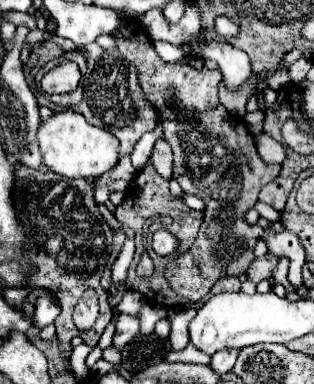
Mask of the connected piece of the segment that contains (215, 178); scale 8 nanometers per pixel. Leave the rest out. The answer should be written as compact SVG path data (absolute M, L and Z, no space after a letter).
M128 20L126 28L112 32L120 54L138 70L138 80L146 100L158 114L164 126L162 138L174 152L174 180L188 194L196 194L206 202L206 224L202 224L192 248L176 258L168 268L166 280L184 298L198 302L208 294L212 284L222 276L244 274L254 258L254 244L262 238L260 226L244 224L244 212L250 210L264 184L276 180L280 164L260 160L252 134L238 118L230 116L218 100L220 72L208 70L198 56L186 56L178 62L164 62L152 48L152 42L140 22Z

